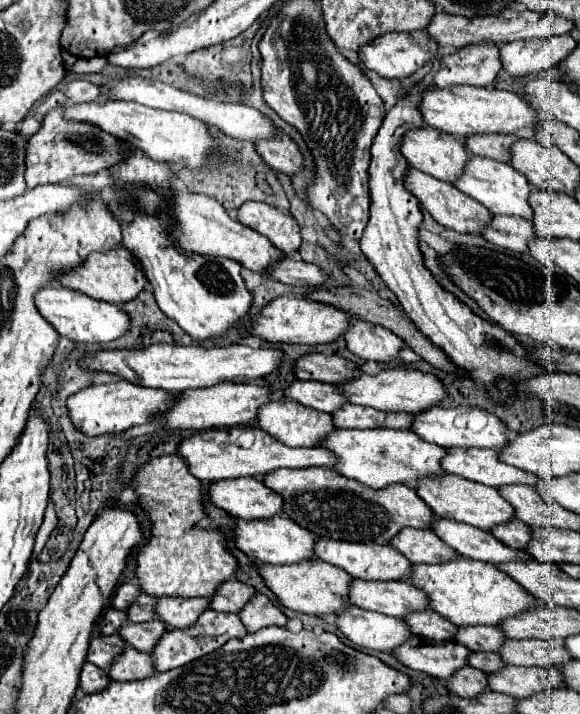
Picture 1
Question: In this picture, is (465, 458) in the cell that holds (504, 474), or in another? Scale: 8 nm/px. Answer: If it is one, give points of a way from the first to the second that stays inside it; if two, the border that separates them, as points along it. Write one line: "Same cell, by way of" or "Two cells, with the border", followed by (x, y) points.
Same cell, by way of (482, 477)

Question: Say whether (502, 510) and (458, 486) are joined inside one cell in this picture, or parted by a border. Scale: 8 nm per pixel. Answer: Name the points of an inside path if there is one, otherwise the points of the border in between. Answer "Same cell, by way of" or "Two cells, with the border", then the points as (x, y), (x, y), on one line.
Same cell, by way of (482, 493)

